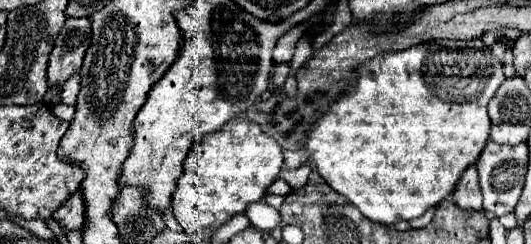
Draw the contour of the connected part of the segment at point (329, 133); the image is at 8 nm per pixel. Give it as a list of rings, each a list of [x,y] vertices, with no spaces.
[[[443,40],[439,42],[427,42],[427,44],[419,44],[413,46],[409,50],[401,50],[401,52],[393,52],[393,54],[385,54],[383,58],[365,62],[359,72],[357,72],[359,80],[357,80],[357,90],[345,94],[341,100],[337,100],[327,114],[323,114],[313,130],[309,132],[307,138],[307,146],[305,150],[309,152],[309,158],[315,162],[317,172],[321,174],[321,178],[339,194],[343,194],[345,198],[349,198],[363,216],[367,216],[373,222],[379,224],[395,224],[397,220],[413,220],[425,214],[425,210],[435,208],[439,202],[443,202],[457,186],[463,170],[469,164],[475,164],[475,160],[479,158],[481,150],[485,148],[487,140],[489,140],[489,132],[491,132],[491,120],[487,116],[487,104],[493,98],[495,90],[501,86],[501,82],[505,80],[503,74],[503,64],[499,62],[499,58],[489,52],[489,50],[475,50],[475,48],[465,48],[465,50],[457,50],[457,48],[449,48]]]

